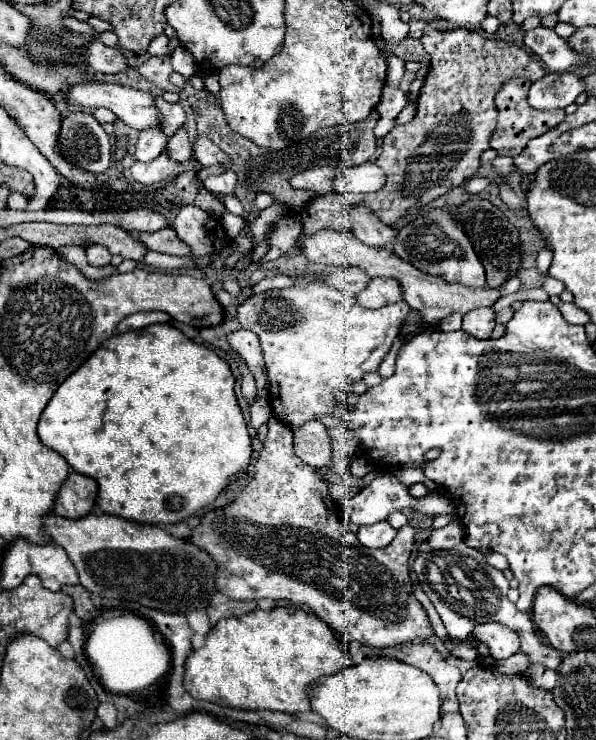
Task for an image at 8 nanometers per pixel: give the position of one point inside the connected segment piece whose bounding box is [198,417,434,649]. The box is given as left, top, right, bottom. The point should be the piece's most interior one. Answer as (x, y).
(284, 538)

